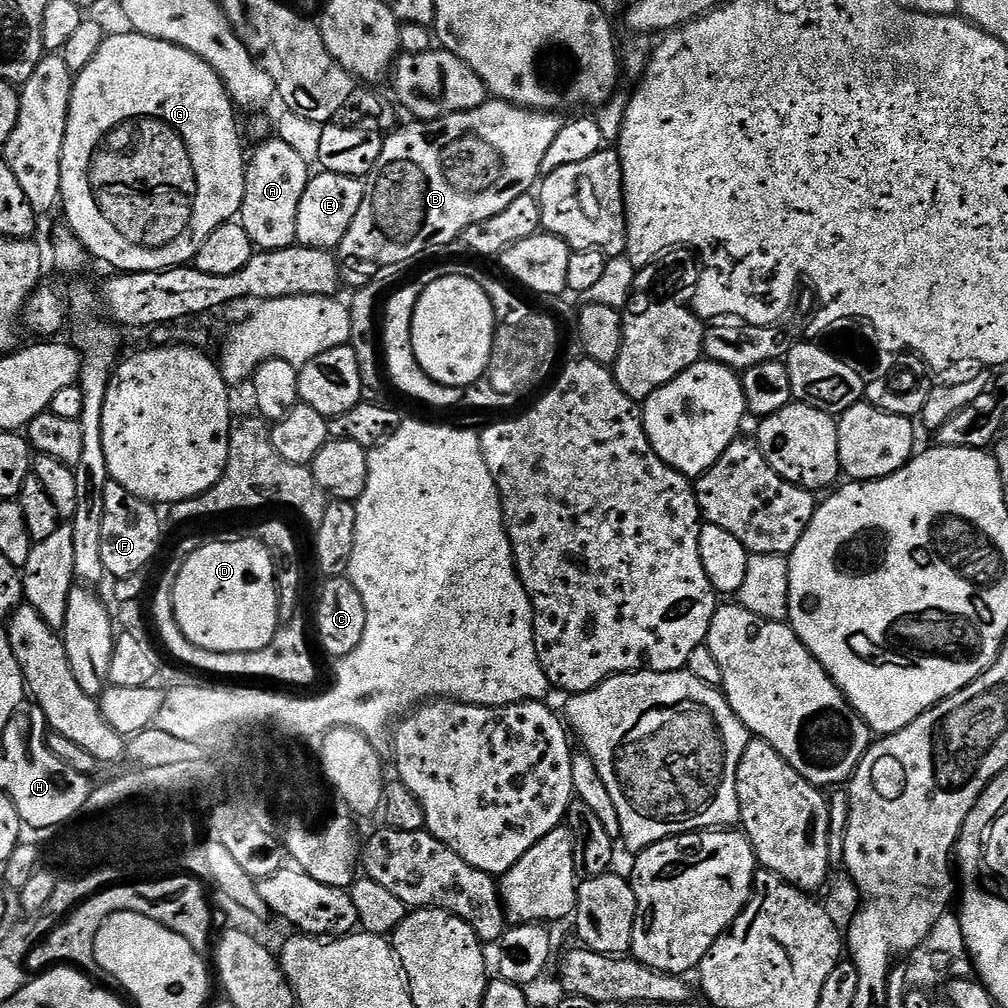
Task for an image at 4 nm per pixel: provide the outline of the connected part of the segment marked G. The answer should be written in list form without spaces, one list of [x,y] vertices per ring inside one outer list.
[[[123,30],[105,35],[98,54],[80,72],[75,73],[72,82],[72,97],[66,122],[66,142],[62,146],[62,186],[60,204],[64,216],[68,219],[71,235],[80,241],[80,245],[89,257],[109,264],[112,270],[122,272],[165,272],[168,268],[182,268],[195,261],[202,242],[210,238],[218,226],[235,221],[240,215],[242,194],[244,193],[244,169],[246,167],[246,148],[240,145],[242,128],[236,125],[237,109],[232,97],[220,81],[220,76],[202,58],[190,50],[162,42],[158,38],[144,36],[140,32]]]

